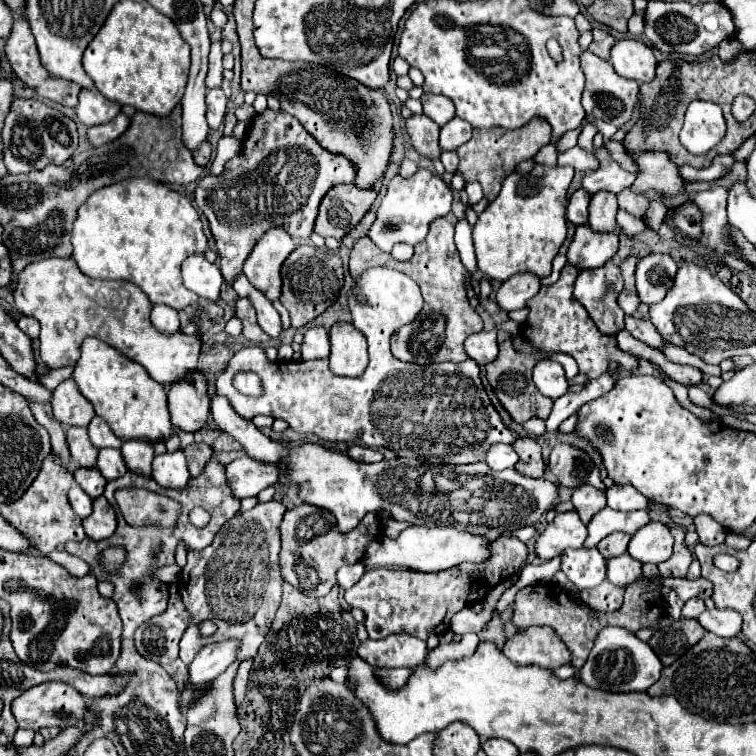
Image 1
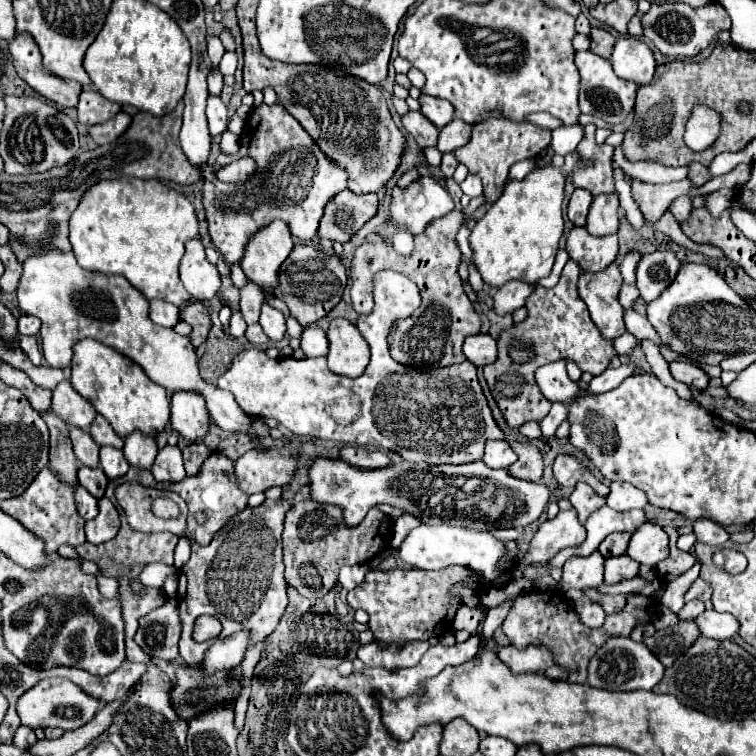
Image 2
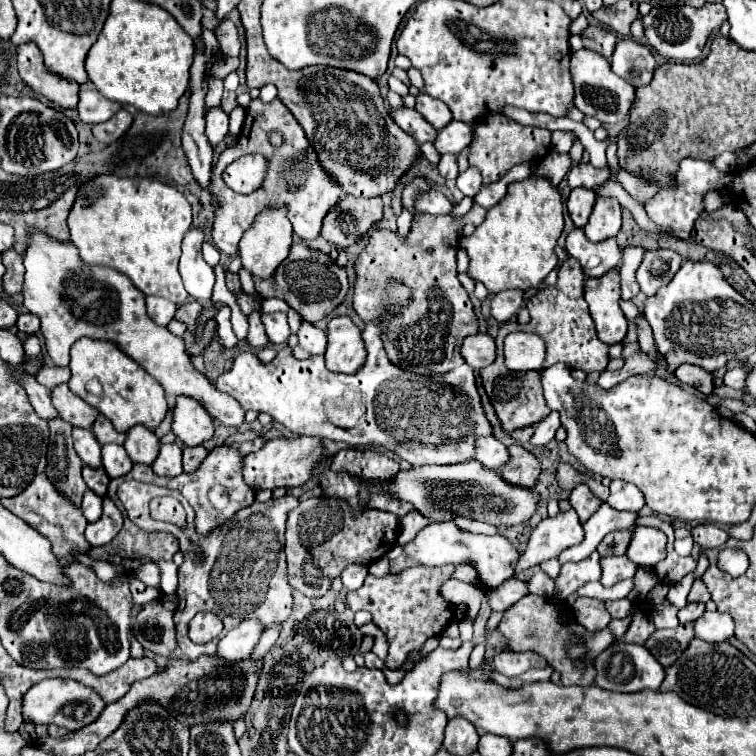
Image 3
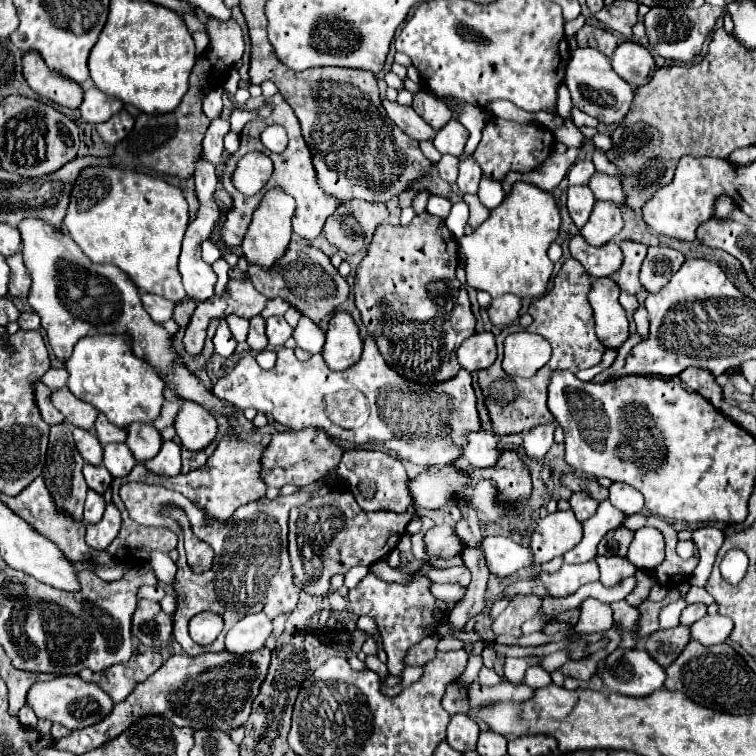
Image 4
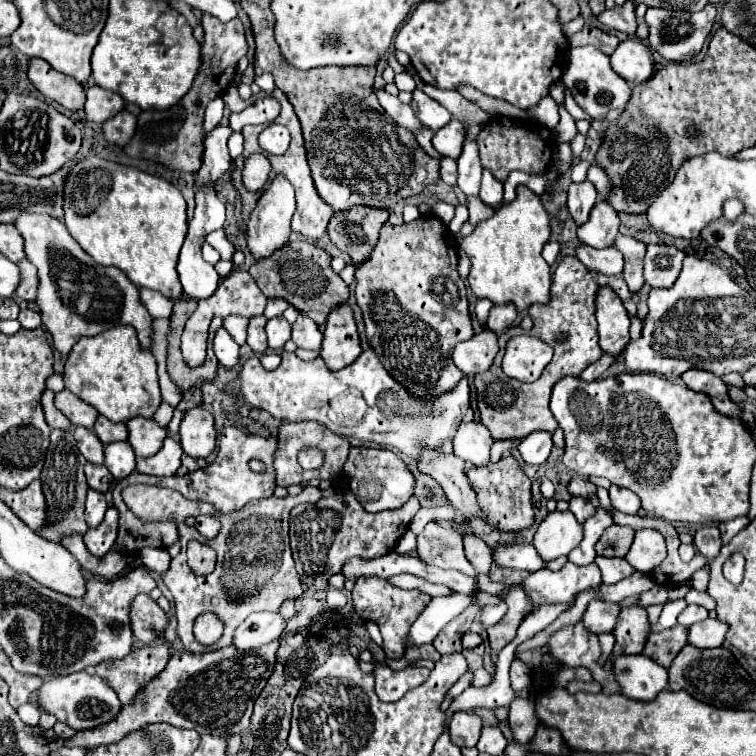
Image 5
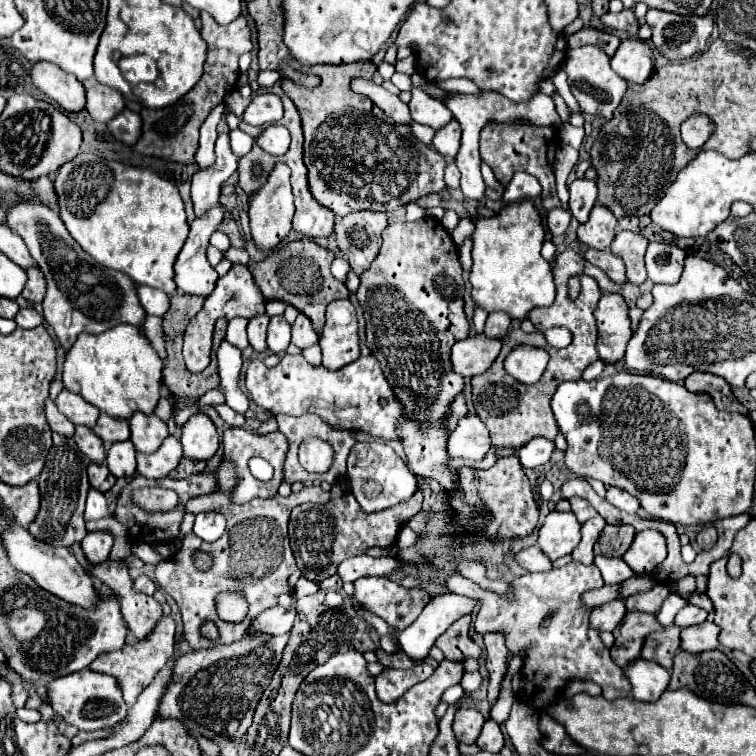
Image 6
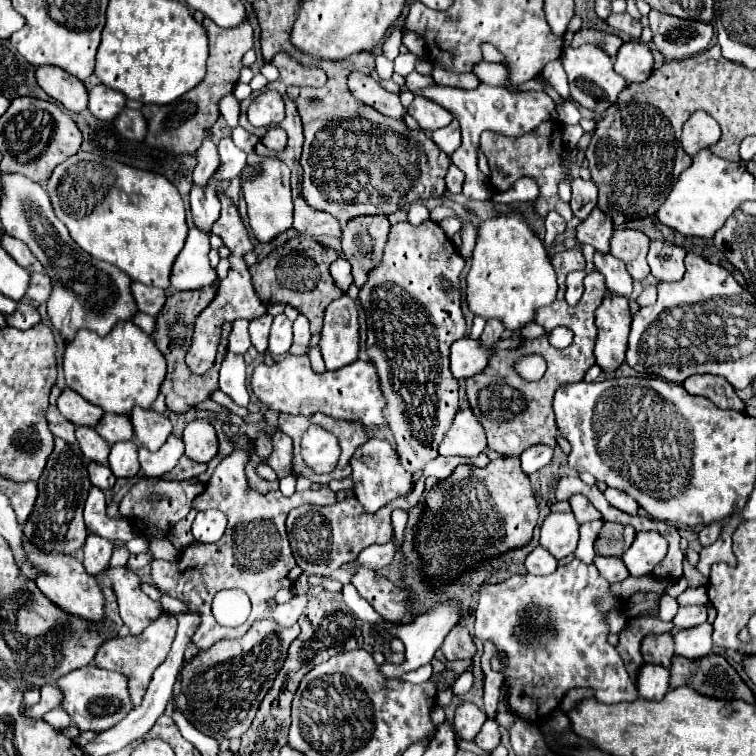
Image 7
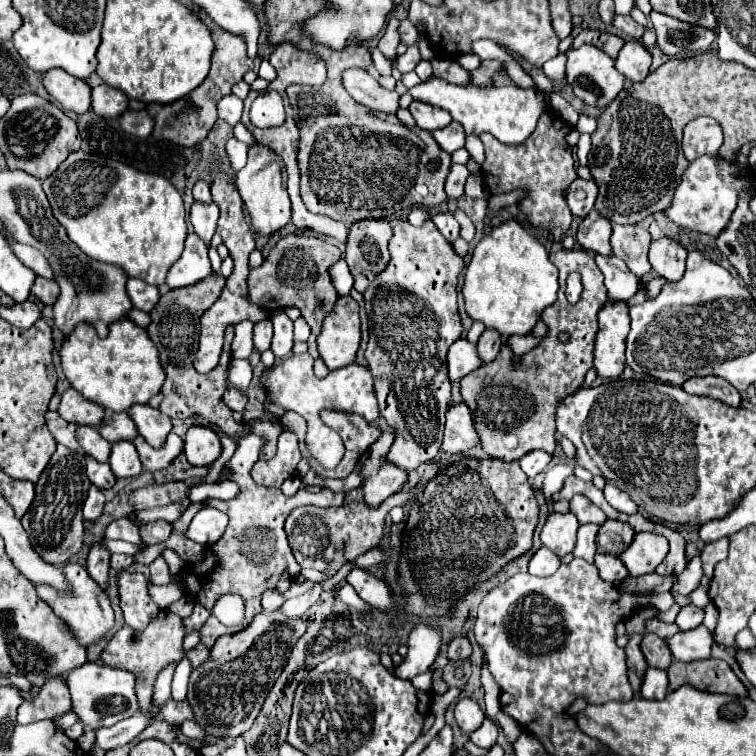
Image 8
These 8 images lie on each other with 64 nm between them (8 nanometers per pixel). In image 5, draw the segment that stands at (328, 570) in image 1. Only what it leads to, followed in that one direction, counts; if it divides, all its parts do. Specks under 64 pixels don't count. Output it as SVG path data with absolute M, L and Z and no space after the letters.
M336 492L320 498L316 504L296 506L290 512L290 546L300 582L312 590L326 590L328 578L340 572L348 558L378 558L390 554L418 510L420 502L412 496L398 510L370 514L360 506L352 492Z

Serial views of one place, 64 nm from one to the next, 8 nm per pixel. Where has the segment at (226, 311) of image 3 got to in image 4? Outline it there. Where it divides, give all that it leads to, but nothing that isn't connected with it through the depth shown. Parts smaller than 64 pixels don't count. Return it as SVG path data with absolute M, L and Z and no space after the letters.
M221 318L213 337L214 351L220 356L230 356L236 350L236 338L232 336L225 318Z

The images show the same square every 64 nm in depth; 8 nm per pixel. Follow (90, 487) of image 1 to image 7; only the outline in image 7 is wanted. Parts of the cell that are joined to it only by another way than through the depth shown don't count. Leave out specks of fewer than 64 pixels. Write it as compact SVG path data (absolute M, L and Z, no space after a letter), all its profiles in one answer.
M90 462L88 476L90 476L90 482L100 490L108 490L116 482L116 476L112 474L112 470L108 466L104 466L104 464L98 464L98 462Z

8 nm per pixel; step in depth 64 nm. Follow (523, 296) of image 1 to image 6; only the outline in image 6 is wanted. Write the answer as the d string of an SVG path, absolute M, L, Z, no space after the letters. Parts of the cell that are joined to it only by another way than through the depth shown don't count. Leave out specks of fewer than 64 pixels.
M492 312L486 320L486 328L484 328L484 334L490 336L490 338L502 338L508 328L512 324L512 318L504 312Z

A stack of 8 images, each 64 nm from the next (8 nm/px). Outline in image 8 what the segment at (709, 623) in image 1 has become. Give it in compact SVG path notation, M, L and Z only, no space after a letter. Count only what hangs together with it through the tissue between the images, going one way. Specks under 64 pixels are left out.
M700 624L692 630L678 632L672 638L668 638L668 646L676 660L682 660L682 662L704 660L704 658L710 658L712 632L704 624Z

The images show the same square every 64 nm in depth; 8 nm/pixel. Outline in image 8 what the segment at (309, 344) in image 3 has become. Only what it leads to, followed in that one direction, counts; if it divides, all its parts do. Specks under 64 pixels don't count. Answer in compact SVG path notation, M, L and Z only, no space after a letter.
M300 316L296 322L294 322L294 338L298 342L306 342L310 336L310 326L306 324L306 320Z

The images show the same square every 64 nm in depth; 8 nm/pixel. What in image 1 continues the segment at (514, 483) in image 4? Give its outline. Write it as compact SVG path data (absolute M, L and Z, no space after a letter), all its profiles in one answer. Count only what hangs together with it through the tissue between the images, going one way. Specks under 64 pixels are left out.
M524 436L524 438L518 438L512 446L514 446L514 450L520 456L520 460L516 464L516 470L520 474L524 474L524 476L530 476L530 478L542 478L544 460L542 460L540 444L534 438Z

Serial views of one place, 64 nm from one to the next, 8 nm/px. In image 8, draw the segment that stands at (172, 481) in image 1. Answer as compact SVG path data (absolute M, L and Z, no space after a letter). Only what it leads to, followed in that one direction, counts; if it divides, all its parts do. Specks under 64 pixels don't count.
M174 432L168 434L168 440L162 448L152 448L148 446L140 436L134 440L136 448L138 448L138 454L140 454L140 462L146 470L150 472L158 472L158 470L164 470L168 468L174 458L184 450L184 442L180 436L176 436Z

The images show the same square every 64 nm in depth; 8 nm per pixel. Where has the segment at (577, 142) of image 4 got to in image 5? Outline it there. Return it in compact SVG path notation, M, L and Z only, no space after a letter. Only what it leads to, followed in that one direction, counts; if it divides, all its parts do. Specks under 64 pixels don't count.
M560 106L560 122L558 126L554 128L557 141L561 143L571 143L576 134L578 134L578 128L576 128L576 122L574 118L568 114L568 110L564 106Z

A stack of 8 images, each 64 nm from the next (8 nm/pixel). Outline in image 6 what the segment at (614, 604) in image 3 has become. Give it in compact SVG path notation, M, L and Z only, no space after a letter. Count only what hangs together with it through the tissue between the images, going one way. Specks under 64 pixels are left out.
M638 610L626 612L624 624L620 624L620 628L614 630L616 642L610 648L612 662L616 662L618 666L626 666L634 658L638 658L646 636L656 630L662 630L662 626L658 624L654 614L646 614Z

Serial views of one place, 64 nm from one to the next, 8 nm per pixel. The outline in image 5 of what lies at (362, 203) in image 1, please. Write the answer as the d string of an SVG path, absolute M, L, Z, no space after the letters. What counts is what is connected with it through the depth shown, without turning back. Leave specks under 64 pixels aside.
M352 206L332 216L328 224L330 240L352 258L352 264L362 264L378 238L380 226L388 220L386 208Z

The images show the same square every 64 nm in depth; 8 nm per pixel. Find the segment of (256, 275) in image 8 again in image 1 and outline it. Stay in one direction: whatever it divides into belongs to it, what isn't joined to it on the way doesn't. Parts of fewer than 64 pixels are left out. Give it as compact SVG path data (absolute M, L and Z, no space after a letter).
M298 246L282 266L282 296L280 302L290 312L292 328L302 328L318 314L322 314L330 304L336 302L338 292L344 284L342 260L336 252L326 252L314 246Z

